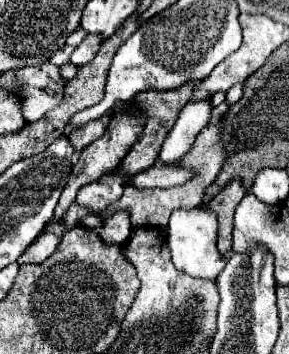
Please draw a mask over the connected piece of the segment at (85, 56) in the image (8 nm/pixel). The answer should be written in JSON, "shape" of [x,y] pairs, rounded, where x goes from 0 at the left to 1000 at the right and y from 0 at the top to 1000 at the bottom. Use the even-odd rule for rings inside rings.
{"shape":[[[308,96],[308,102],[260,136],[260,147],[246,153],[246,175],[253,175],[253,181],[273,181],[273,186],[308,181],[308,175],[336,158],[349,124],[356,124],[356,102],[349,102],[349,96],[336,96],[336,102],[329,102],[329,96]]]}

